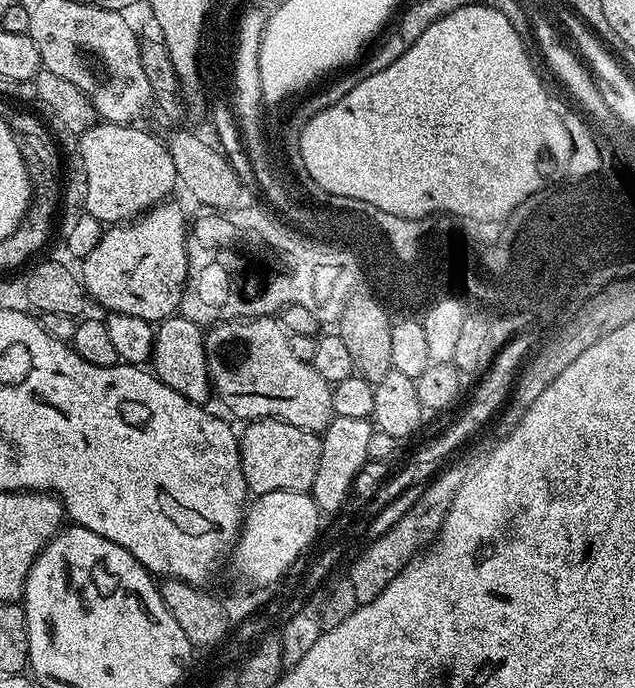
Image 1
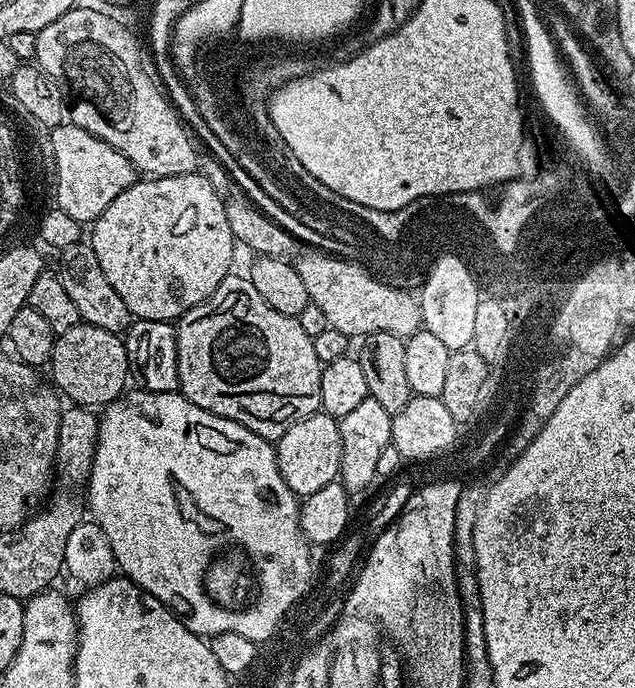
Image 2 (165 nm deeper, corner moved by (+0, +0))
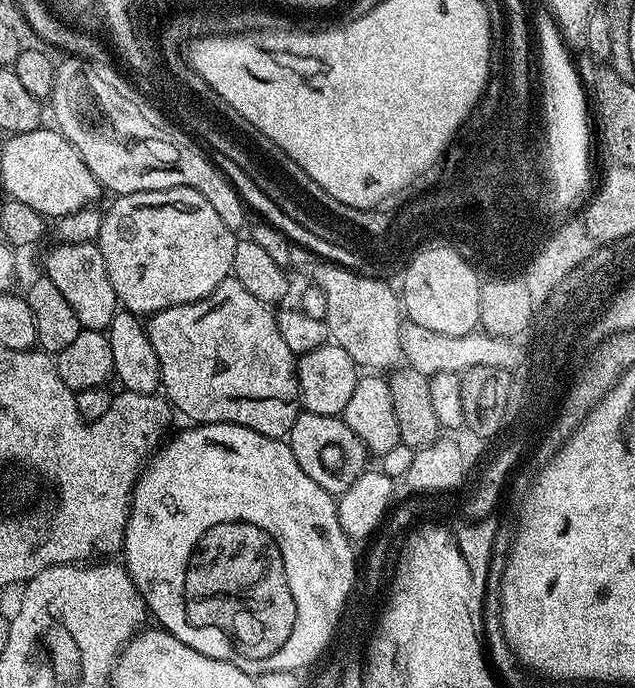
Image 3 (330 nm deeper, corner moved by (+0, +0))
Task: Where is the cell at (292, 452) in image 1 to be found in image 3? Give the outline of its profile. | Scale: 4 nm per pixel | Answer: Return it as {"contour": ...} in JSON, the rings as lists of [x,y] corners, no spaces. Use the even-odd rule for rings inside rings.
{"contour":[[[301,411],[287,434],[286,442],[294,459],[298,461],[298,466],[306,470],[306,475],[314,478],[314,482],[318,482],[322,490],[333,494],[345,492],[369,467],[368,449],[340,416],[323,416]]]}

